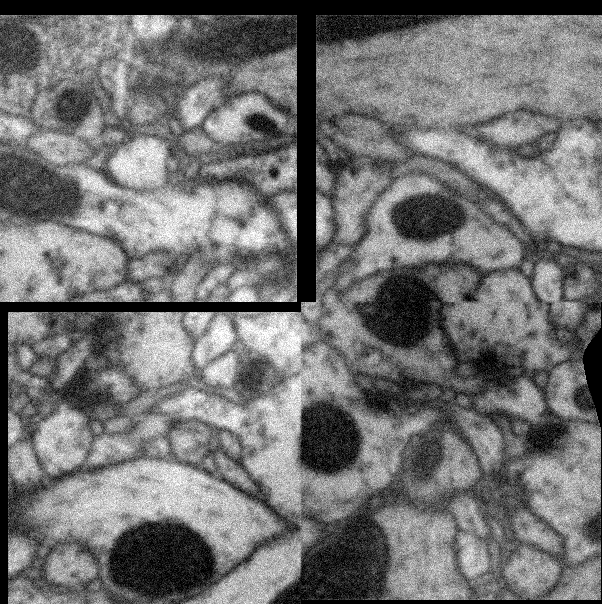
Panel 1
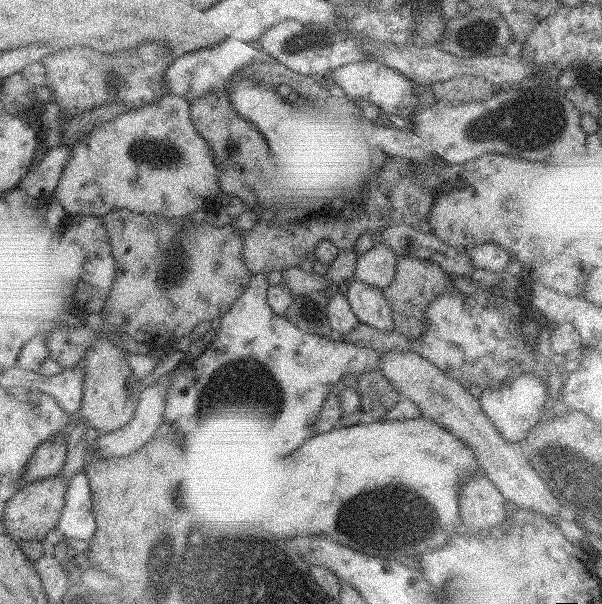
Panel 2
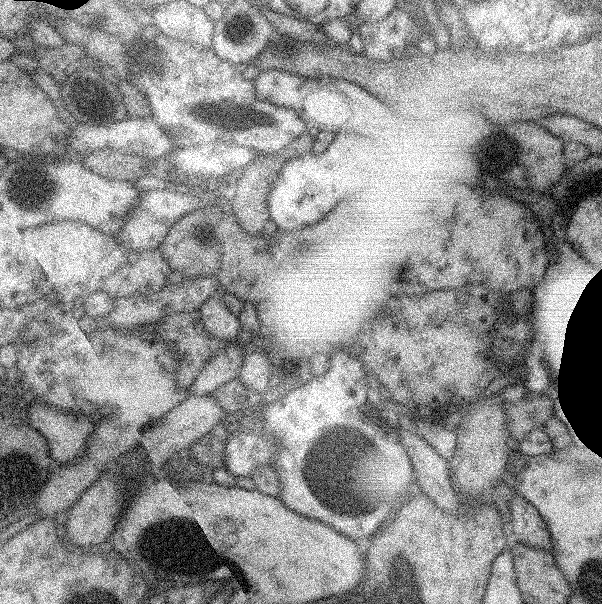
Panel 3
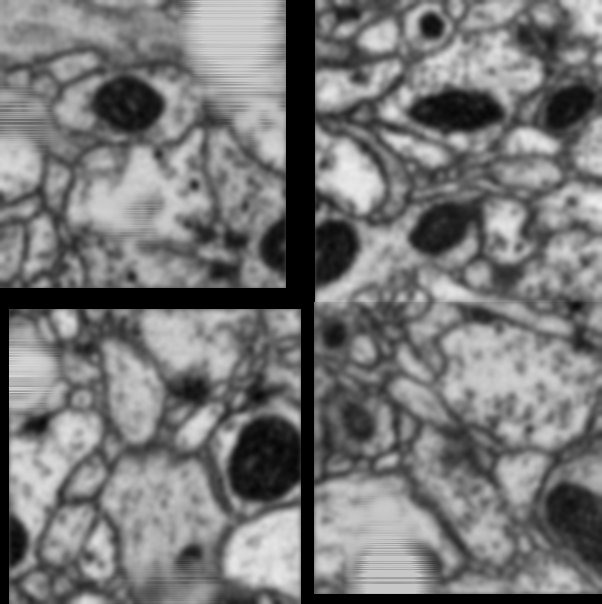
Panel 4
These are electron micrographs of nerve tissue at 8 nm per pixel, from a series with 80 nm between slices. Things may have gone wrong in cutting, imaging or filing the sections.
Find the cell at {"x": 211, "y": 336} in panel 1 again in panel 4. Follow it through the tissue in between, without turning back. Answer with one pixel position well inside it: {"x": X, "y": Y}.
{"x": 408, "y": 361}

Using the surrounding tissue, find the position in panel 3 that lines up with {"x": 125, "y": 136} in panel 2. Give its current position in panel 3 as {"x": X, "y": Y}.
{"x": 476, "y": 209}

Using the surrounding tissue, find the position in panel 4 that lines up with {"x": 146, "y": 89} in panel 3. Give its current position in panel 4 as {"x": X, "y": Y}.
{"x": 513, "y": 94}

